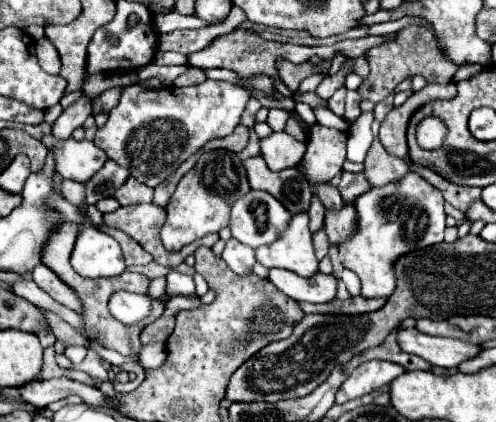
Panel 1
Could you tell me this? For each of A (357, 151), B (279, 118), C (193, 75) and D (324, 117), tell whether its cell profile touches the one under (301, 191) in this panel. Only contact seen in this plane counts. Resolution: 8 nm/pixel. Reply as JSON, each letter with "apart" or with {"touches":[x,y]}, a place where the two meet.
{"A":"apart","B":"apart","C":"apart","D":"apart"}

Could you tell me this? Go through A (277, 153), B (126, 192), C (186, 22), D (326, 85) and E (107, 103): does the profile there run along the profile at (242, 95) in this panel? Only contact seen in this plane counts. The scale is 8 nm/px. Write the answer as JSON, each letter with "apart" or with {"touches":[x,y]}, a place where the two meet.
{"A":"apart","B":{"touches":[141,182]},"C":"apart","D":"apart","E":{"touches":[118,100]}}

